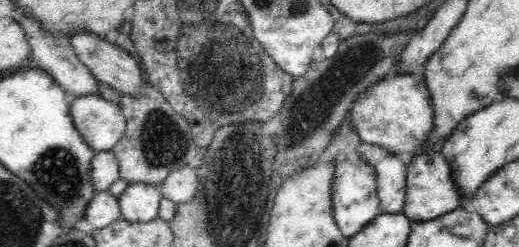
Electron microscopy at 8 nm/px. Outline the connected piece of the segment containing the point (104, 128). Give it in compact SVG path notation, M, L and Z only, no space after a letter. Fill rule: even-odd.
M94 93L70 100L70 104L73 125L95 153L111 151L123 139L126 118L114 102Z

